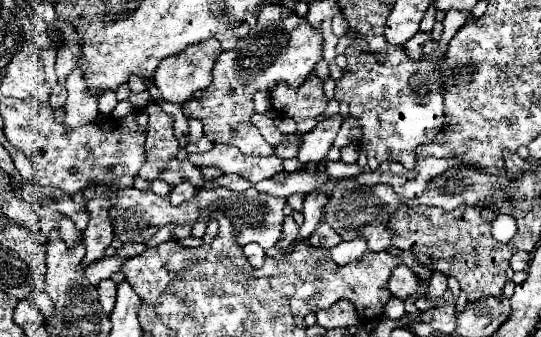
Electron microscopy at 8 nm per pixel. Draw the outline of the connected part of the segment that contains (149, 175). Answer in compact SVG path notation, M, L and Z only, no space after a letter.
M150 102L146 106L146 112L150 114L150 130L146 140L146 164L140 170L140 178L152 182L158 180L164 172L168 160L176 158L176 137L174 135L172 116L168 116L156 102Z

